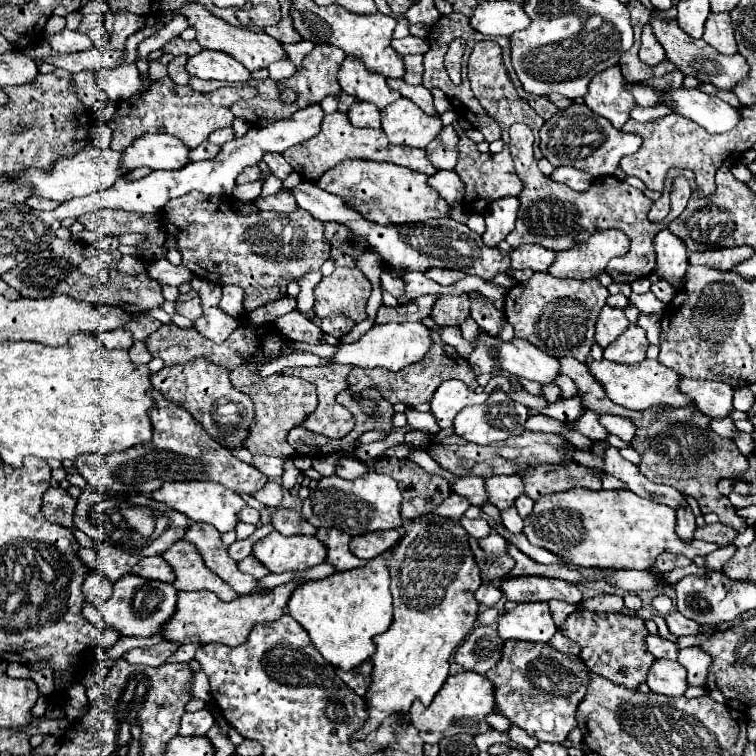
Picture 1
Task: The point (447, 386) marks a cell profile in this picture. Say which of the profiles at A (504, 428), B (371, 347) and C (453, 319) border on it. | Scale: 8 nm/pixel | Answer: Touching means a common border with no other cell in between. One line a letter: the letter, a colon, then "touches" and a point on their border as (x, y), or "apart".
A: touches (466, 407)
B: apart
C: apart

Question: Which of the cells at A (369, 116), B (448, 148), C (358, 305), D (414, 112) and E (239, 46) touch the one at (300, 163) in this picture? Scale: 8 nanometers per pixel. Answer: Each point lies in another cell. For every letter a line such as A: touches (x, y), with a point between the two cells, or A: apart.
A: touches (360, 127)
B: touches (429, 160)
C: apart
D: touches (399, 144)
E: apart

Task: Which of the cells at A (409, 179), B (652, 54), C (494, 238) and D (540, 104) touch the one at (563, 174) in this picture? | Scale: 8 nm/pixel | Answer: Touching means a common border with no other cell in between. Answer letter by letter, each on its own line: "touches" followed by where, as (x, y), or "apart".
A: apart
B: apart
C: apart
D: apart

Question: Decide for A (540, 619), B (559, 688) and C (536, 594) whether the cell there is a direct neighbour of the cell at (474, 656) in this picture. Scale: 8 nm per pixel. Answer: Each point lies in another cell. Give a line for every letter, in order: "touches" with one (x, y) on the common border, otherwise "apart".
A: touches (498, 633)
B: touches (499, 658)
C: apart

